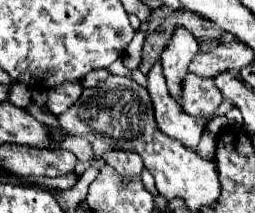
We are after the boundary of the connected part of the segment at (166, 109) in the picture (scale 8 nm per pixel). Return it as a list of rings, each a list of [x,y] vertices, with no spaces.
[[[159,63],[151,67],[151,73],[147,75],[147,79],[149,79],[147,91],[153,101],[157,127],[167,137],[177,139],[183,147],[197,153],[197,145],[203,133],[203,121],[183,113],[179,105],[175,105],[173,97],[167,93],[167,83],[163,81],[163,73],[159,73]]]

